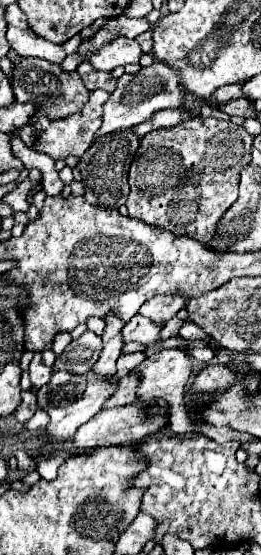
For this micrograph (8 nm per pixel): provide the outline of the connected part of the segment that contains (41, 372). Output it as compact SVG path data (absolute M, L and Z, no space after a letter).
M34 357L34 359L32 359L28 373L30 373L30 381L32 381L32 385L36 385L36 387L48 383L48 381L50 381L50 375L52 375L50 367L46 367L46 365L40 363L40 357Z

